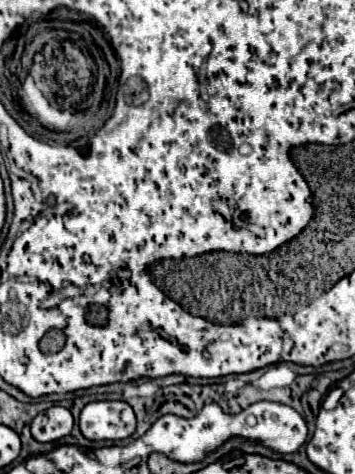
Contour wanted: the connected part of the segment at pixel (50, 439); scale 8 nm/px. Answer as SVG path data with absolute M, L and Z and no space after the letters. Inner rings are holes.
M54 405L32 419L32 437L40 443L54 443L72 431L74 417L68 409Z

